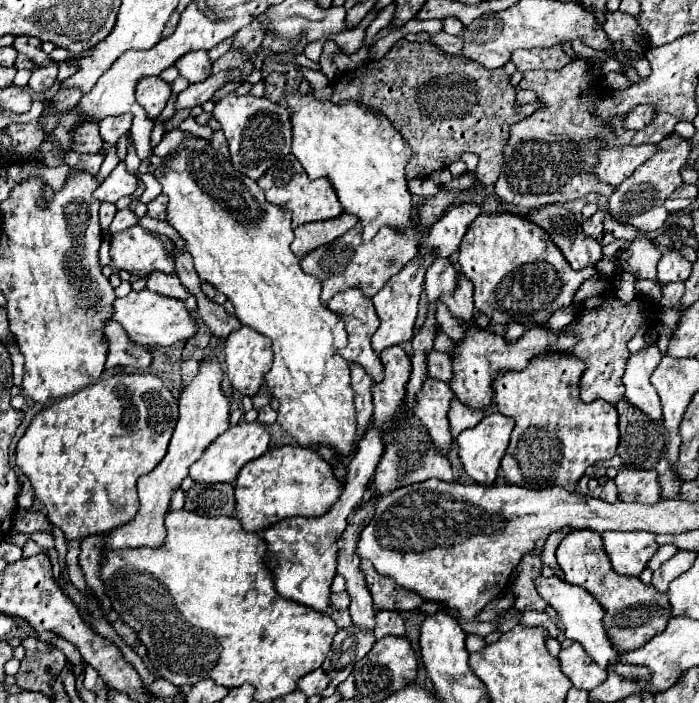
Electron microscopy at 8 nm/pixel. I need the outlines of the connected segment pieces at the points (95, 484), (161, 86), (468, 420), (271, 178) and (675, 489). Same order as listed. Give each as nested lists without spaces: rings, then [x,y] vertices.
[[[116,374],[90,384],[76,394],[40,410],[16,444],[16,466],[28,476],[36,498],[44,504],[50,524],[66,534],[66,540],[82,540],[114,530],[138,512],[136,480],[152,472],[166,456],[178,420],[178,400],[162,380],[152,374]]]
[[[144,78],[136,86],[136,102],[146,110],[148,118],[158,118],[172,90],[162,78]]]
[[[452,400],[450,410],[448,410],[448,422],[450,422],[450,434],[452,440],[458,438],[458,434],[466,428],[476,426],[486,414],[490,414],[494,410],[494,406],[486,408],[486,410],[470,410],[464,404],[460,404],[460,400]]]
[[[288,154],[284,160],[280,160],[274,168],[270,168],[260,180],[258,186],[264,190],[268,202],[280,204],[288,210],[292,210],[292,226],[300,226],[306,222],[316,222],[316,220],[330,220],[340,216],[340,212],[344,212],[344,208],[340,206],[336,192],[332,190],[332,184],[328,182],[328,178],[318,178],[318,180],[308,180],[308,174],[304,174],[304,168],[300,166],[300,162]]]
[[[662,456],[660,462],[656,464],[656,472],[660,474],[660,486],[662,486],[662,498],[676,498],[678,492],[680,492],[680,486],[682,486],[682,480],[674,478],[674,474],[670,472],[668,468],[668,462],[666,458]]]

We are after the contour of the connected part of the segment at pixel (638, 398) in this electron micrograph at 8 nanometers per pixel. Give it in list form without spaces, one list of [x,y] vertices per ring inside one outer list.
[[[644,344],[644,348],[636,354],[628,356],[626,372],[624,372],[624,386],[626,386],[626,398],[644,414],[648,414],[660,428],[660,432],[666,436],[666,430],[662,426],[662,408],[660,398],[650,384],[650,376],[656,370],[656,366],[662,360],[662,352],[656,344]]]

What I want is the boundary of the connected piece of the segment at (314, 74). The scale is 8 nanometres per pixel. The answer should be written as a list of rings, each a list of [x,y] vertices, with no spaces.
[[[302,67],[300,72],[303,78],[310,82],[310,86],[312,86],[314,90],[328,86],[328,78],[326,78],[326,76],[324,76],[320,70],[310,70],[308,68]]]

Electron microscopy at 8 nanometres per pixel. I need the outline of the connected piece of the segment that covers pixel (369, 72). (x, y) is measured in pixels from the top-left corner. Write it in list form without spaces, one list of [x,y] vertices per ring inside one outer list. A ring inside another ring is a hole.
[[[400,40],[384,58],[370,60],[352,72],[340,74],[332,82],[332,88],[332,102],[358,100],[370,110],[384,114],[392,122],[392,126],[402,134],[402,138],[412,150],[412,158],[406,164],[406,178],[426,178],[434,170],[442,170],[448,164],[460,160],[464,152],[472,152],[478,156],[478,178],[484,184],[494,186],[504,162],[502,152],[508,142],[510,126],[520,122],[520,118],[532,116],[532,112],[540,110],[538,101],[516,106],[516,90],[510,86],[510,76],[504,72],[504,68],[488,70],[464,56],[452,58],[450,54],[444,54],[428,42]]]

